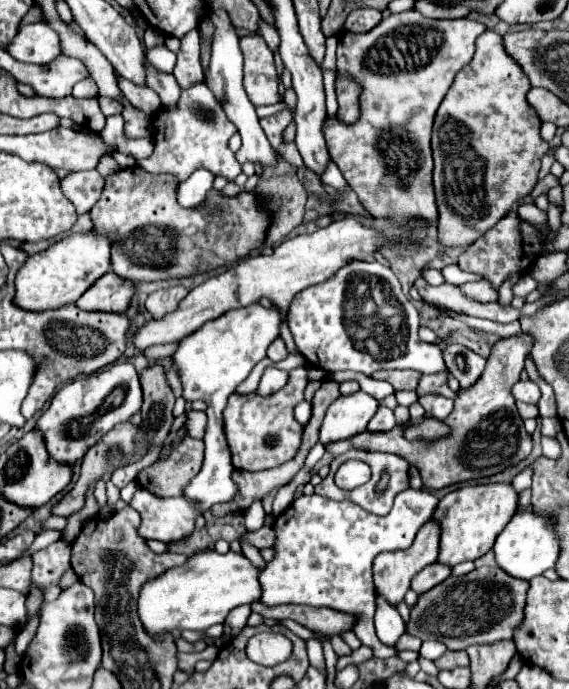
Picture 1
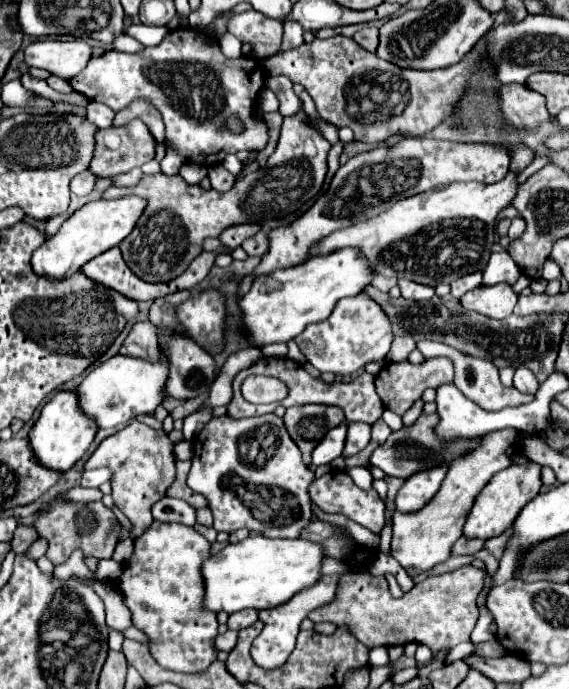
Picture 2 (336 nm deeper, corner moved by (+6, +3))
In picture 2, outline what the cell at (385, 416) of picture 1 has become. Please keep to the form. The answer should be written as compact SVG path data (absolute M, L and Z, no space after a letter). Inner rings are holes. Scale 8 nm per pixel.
M348 423L348 437L342 455L350 457L362 451L370 441L370 429L372 427L368 427L368 423Z

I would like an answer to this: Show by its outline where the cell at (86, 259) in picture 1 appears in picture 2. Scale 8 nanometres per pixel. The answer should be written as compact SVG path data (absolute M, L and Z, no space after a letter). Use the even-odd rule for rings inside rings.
M122 197L114 201L98 199L98 201L86 203L82 209L78 209L74 215L70 215L62 223L62 227L54 237L46 239L46 243L34 251L32 269L36 271L36 275L44 275L48 279L72 277L78 269L82 269L84 263L108 251L110 247L120 245L120 241L126 239L128 233L134 229L144 207L146 207L144 199L140 197Z

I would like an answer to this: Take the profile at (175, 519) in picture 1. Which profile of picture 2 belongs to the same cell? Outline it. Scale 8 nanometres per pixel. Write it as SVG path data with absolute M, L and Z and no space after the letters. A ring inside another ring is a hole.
M152 523L140 539L134 539L134 555L124 565L116 587L132 611L134 627L150 637L154 659L172 671L198 673L216 659L216 613L202 609L204 581L200 565L210 557L210 543L182 523Z

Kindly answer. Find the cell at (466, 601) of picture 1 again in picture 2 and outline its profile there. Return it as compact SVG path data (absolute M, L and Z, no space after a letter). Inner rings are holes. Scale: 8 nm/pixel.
M464 565L456 571L444 573L444 575L436 575L436 577L428 577L422 583L416 583L412 591L404 593L400 599L394 599L388 591L388 581L384 577L374 577L370 573L348 573L340 579L340 591L336 593L334 601L314 609L308 619L312 619L314 623L334 623L336 627L348 627L348 631L360 641L364 643L368 649L376 647L376 645L406 645L406 643L422 643L428 645L432 649L432 653L436 655L442 649L452 649L462 641L470 641L470 633L478 621L478 607L476 607L476 595L482 591L484 587L484 577L486 577L486 569L478 569L474 565Z

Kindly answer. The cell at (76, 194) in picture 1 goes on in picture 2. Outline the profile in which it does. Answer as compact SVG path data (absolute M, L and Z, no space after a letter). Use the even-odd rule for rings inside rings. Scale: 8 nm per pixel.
M84 171L84 173L80 173L80 175L76 175L76 177L72 179L70 189L72 189L74 195L80 195L80 197L82 197L82 195L88 195L88 193L92 191L94 181L96 181L96 177L94 177L90 171Z

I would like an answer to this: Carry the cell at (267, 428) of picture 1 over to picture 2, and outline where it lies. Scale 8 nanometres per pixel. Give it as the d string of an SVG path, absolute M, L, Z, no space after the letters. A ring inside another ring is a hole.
M274 413L244 419L212 417L196 439L188 487L208 499L216 531L248 529L264 537L294 539L310 523L308 485L314 473L302 463L282 417Z

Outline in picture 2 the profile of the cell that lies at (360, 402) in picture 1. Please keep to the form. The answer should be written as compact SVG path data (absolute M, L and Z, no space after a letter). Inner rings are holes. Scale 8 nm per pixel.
M342 423L340 427L334 427L332 431L328 431L328 435L324 435L324 439L312 451L314 465L326 465L342 455L344 443L346 443L346 429L348 425Z

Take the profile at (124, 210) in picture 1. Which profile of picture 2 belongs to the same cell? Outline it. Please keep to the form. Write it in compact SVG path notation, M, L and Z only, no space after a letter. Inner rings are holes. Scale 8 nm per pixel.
M300 109L296 115L284 117L280 139L268 165L248 173L226 193L206 191L200 185L188 185L180 175L166 177L162 173L142 175L134 187L108 187L102 199L136 195L146 201L144 215L140 215L134 231L120 243L126 265L148 283L168 283L182 275L202 253L204 239L220 237L224 229L236 223L268 223L296 213L320 191L328 171L326 155L330 147L324 135L310 125L304 109Z

